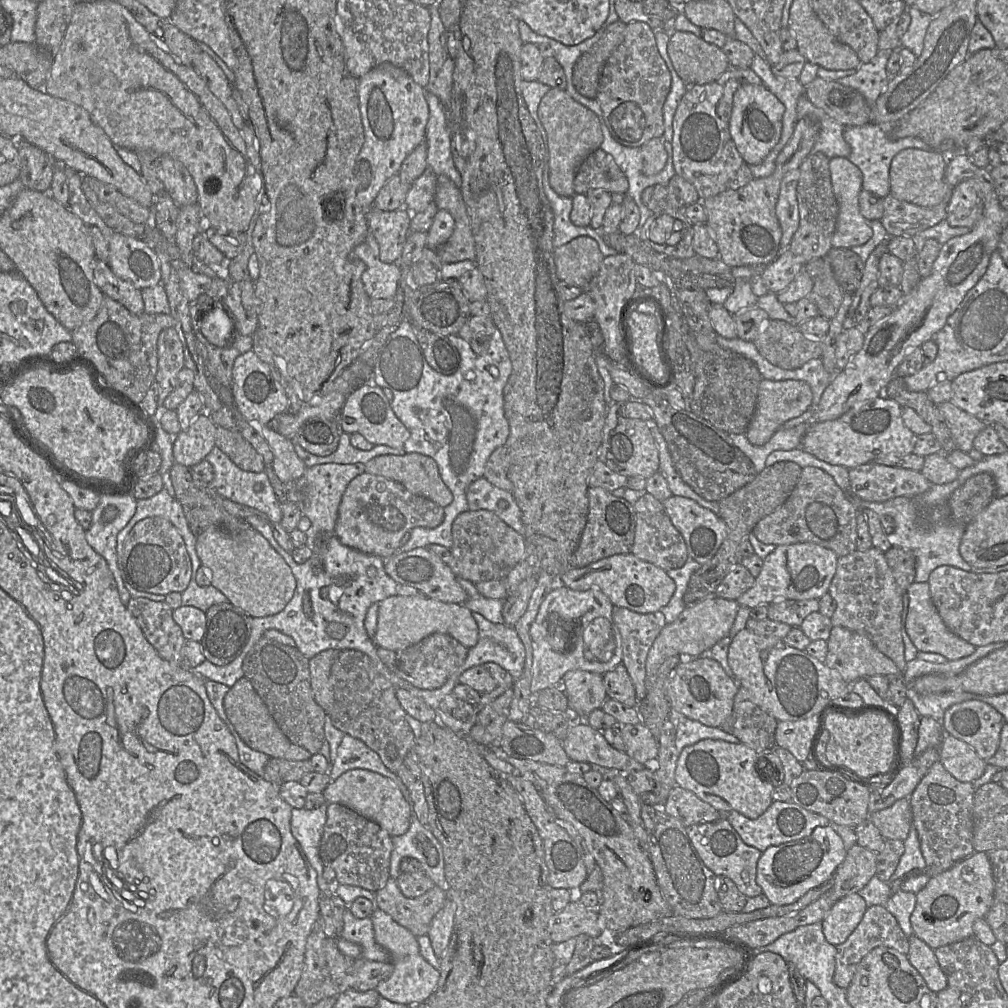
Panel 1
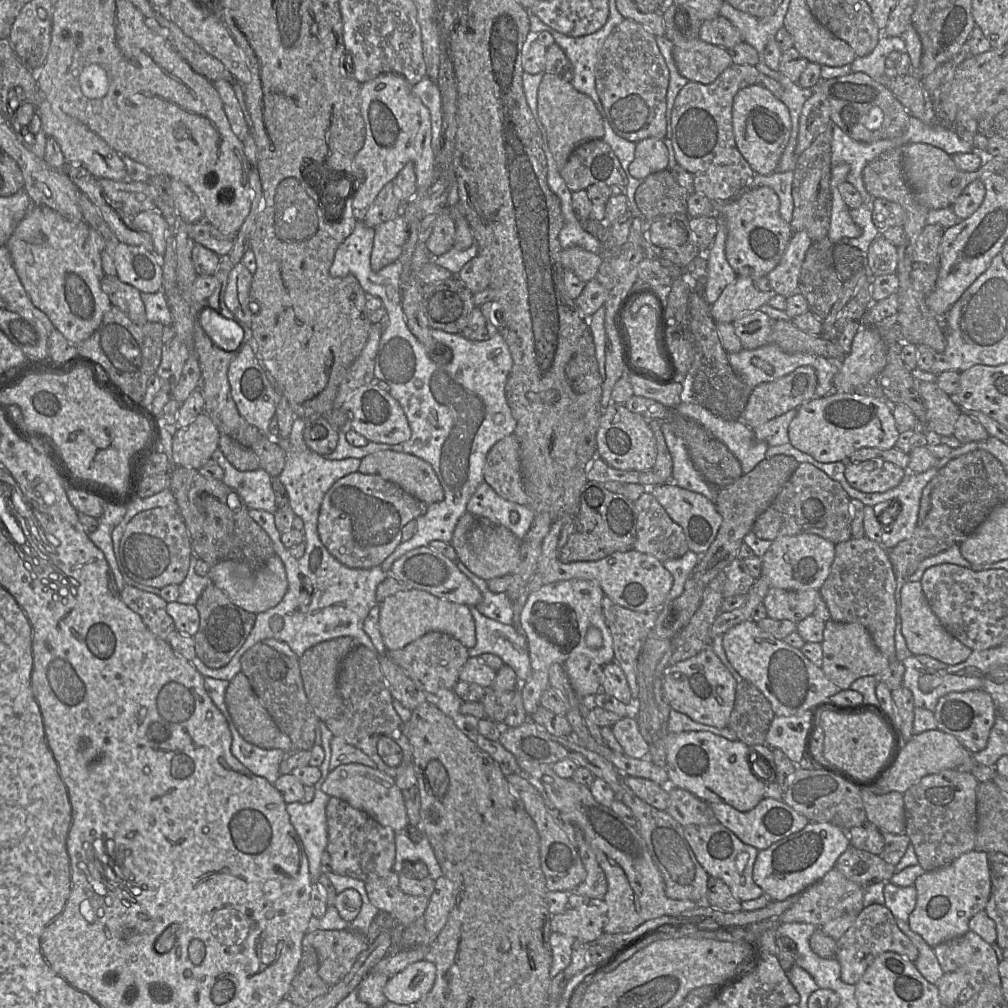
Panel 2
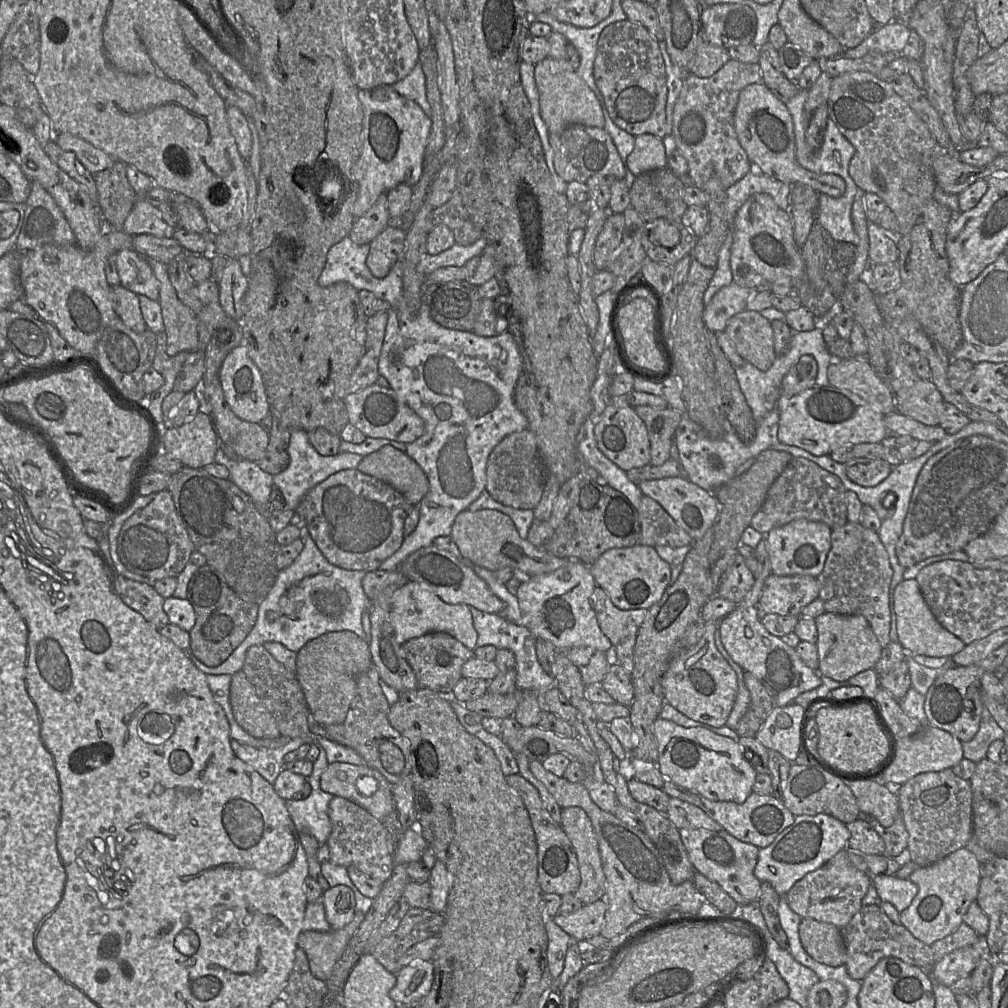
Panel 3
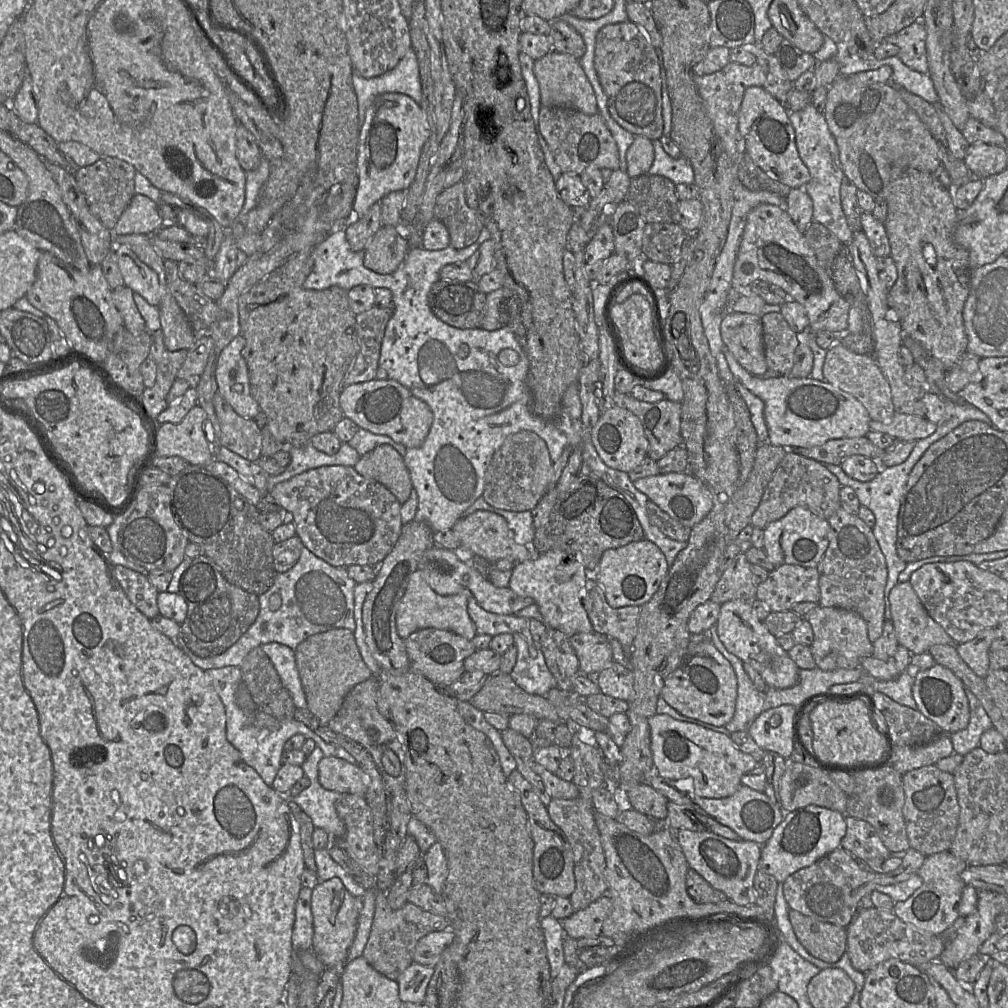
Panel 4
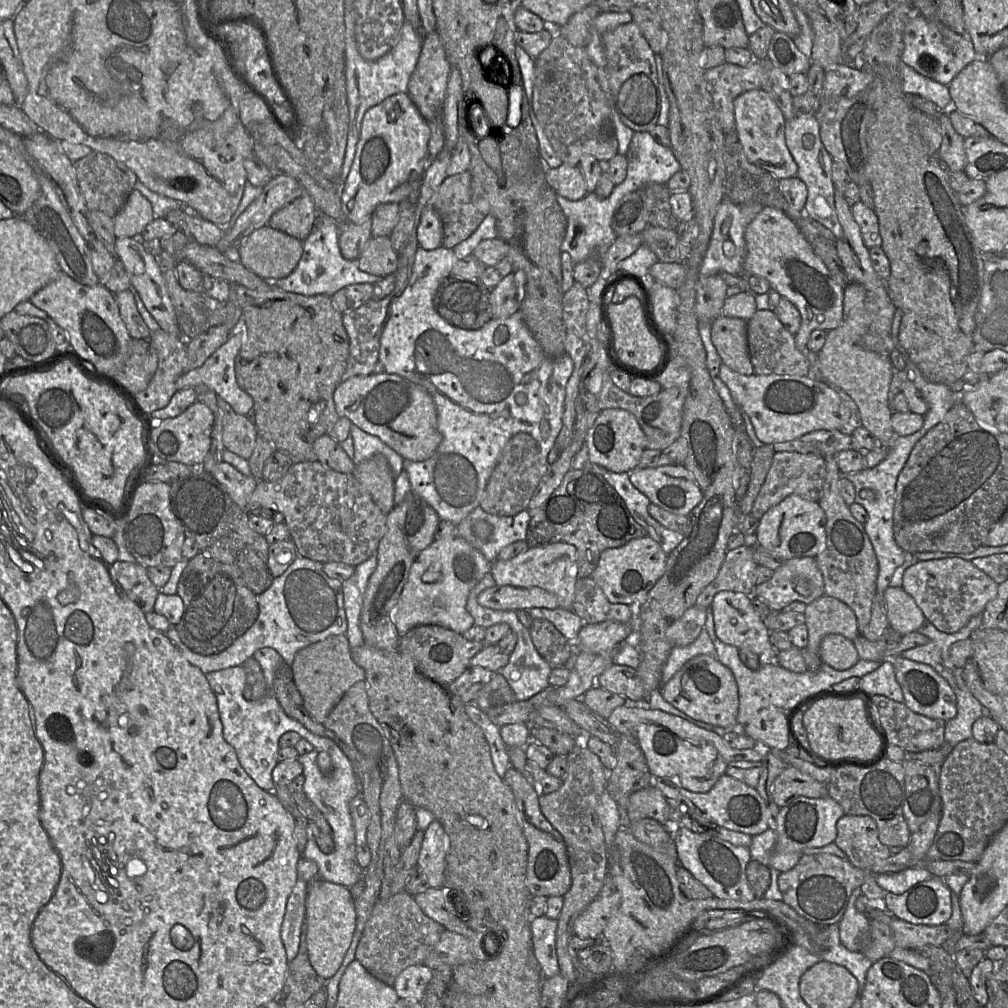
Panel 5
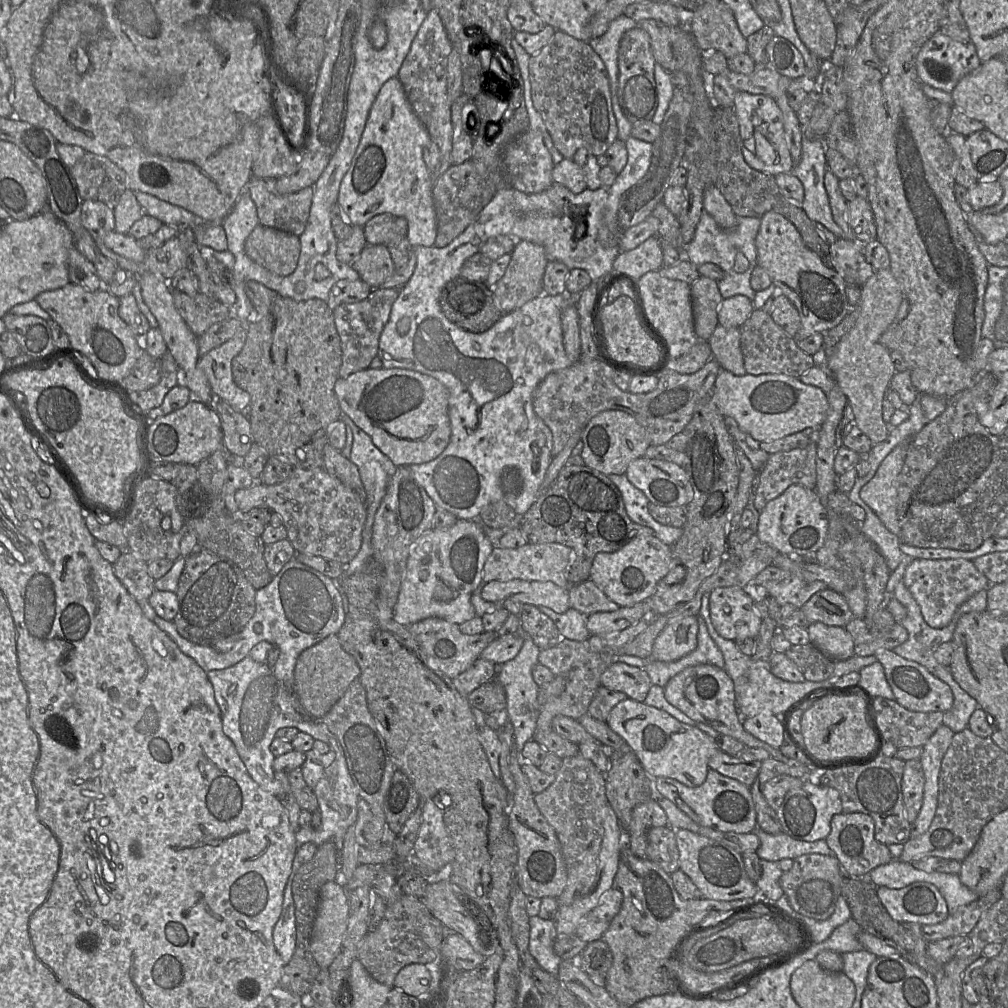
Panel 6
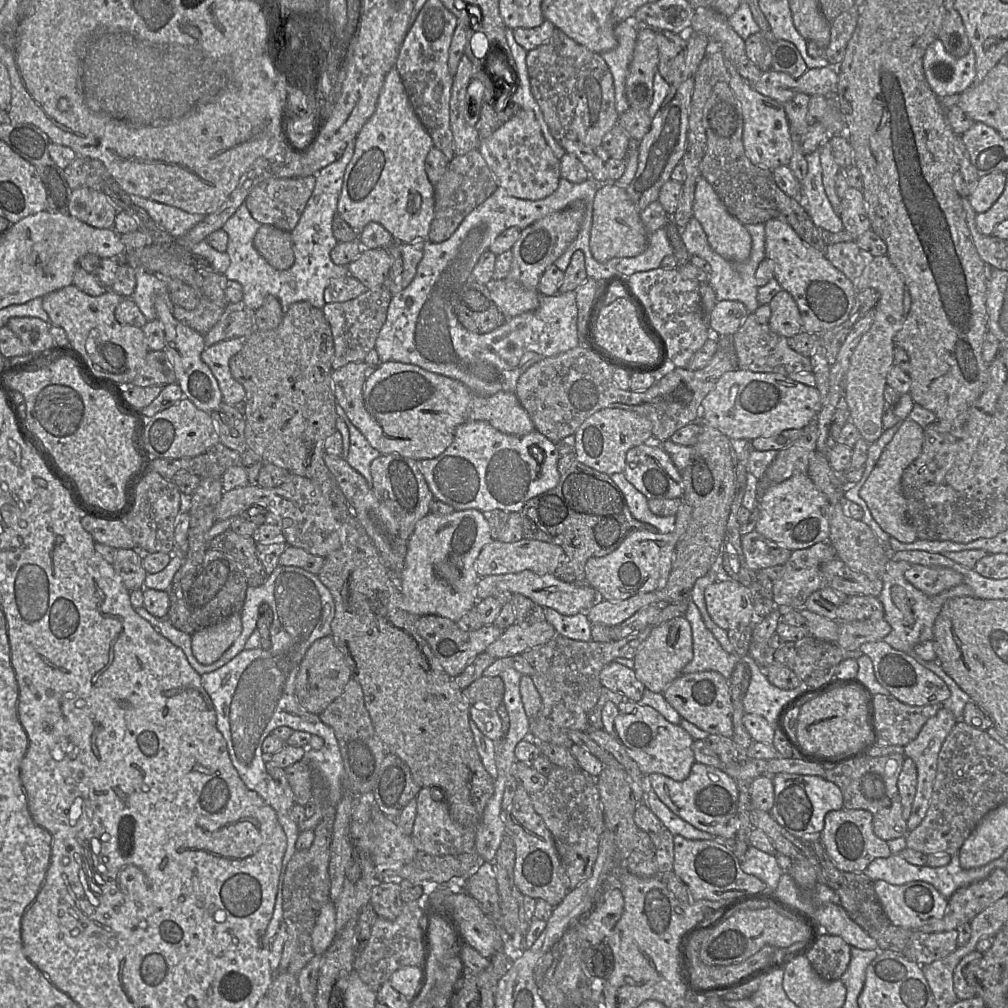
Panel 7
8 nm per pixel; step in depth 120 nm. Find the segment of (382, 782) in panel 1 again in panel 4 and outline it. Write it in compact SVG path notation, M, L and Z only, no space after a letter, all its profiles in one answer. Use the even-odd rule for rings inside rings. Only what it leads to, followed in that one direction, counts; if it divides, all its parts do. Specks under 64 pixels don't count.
M324 756L318 765L321 786L343 794L365 796L369 776L357 765L334 756Z

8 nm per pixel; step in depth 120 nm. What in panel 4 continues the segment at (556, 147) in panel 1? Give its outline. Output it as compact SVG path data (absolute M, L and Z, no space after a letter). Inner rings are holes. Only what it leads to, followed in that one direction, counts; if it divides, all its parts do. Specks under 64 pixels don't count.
M551 50L545 56L535 60L533 72L540 88L541 105L568 108L586 115L598 113L594 90L579 59L570 54Z

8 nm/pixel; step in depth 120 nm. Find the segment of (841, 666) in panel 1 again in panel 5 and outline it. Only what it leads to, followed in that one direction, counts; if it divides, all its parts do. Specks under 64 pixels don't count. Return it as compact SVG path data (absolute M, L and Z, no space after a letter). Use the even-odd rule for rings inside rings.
M823 595L808 604L805 612L808 630L807 648L820 654L820 645L828 634L840 634L854 641L860 634L854 611L837 598Z

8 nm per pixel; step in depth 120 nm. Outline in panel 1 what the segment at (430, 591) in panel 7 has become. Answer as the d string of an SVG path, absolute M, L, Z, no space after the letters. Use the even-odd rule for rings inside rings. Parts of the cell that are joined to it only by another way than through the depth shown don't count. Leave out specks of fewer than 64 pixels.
M391 596L381 601L374 644L388 650L401 650L433 633L448 634L468 649L478 642L478 626L472 612L462 604L444 603L427 596Z

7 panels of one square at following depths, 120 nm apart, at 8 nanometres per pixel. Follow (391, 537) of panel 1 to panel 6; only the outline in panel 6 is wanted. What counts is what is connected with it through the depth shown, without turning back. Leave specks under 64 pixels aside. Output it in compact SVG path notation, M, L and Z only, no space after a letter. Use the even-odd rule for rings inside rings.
M293 468L285 481L275 485L255 482L249 488L237 490L235 501L241 513L247 513L252 508L264 507L279 514L287 530L287 539L297 553L320 556L345 566L353 560L361 548L362 532L367 515L364 499L330 475L324 468Z

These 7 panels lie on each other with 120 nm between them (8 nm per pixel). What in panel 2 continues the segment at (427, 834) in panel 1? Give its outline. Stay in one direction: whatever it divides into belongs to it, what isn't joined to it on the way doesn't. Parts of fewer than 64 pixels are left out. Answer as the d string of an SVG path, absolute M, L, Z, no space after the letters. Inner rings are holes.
M407 829L406 831L396 832L395 848L394 872L401 873L403 864L407 861L422 861L427 866L429 875L433 880L443 876L433 848L426 836L420 842L413 842L407 833Z

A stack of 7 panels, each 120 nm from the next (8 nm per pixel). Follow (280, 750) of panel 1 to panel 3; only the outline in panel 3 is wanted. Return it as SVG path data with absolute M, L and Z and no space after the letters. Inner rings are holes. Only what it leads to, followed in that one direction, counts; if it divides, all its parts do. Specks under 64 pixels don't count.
M242 670L232 675L229 701L236 722L247 734L259 739L281 736L275 719Z

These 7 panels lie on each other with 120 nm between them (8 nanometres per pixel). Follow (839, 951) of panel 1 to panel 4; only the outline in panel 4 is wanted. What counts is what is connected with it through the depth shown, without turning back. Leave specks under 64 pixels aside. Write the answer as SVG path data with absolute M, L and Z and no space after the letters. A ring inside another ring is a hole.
M872 907L860 909L846 928L847 950L852 966L863 973L881 962L895 958L918 967L927 962L938 961L946 942L939 935L922 931L903 922L892 911Z

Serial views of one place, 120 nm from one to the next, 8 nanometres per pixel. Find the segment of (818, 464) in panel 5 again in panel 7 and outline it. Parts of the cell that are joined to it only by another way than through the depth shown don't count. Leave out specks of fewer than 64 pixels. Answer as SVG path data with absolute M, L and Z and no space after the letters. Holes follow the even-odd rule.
M817 417L803 428L802 436L789 447L777 452L776 457L757 482L758 501L771 486L798 473L807 473L809 459L817 448Z

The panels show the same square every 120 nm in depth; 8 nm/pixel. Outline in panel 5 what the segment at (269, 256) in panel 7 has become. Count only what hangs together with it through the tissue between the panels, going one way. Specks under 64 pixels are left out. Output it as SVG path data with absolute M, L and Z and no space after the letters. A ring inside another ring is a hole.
M269 226L246 237L238 247L240 263L272 282L288 277L297 267L303 253L303 242Z

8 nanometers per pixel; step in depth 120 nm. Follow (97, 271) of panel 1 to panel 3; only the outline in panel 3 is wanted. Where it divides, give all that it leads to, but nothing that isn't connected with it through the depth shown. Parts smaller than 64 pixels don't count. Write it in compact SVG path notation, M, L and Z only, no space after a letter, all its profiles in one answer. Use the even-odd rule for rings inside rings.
M122 285L112 287L112 306L123 323L136 333L146 331L138 295Z

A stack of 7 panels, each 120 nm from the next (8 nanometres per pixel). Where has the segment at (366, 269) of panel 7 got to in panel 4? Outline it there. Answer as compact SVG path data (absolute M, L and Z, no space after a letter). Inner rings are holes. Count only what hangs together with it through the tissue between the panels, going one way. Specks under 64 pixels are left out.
M382 226L368 243L364 266L378 274L390 274L404 262L410 249L409 239L400 226Z

